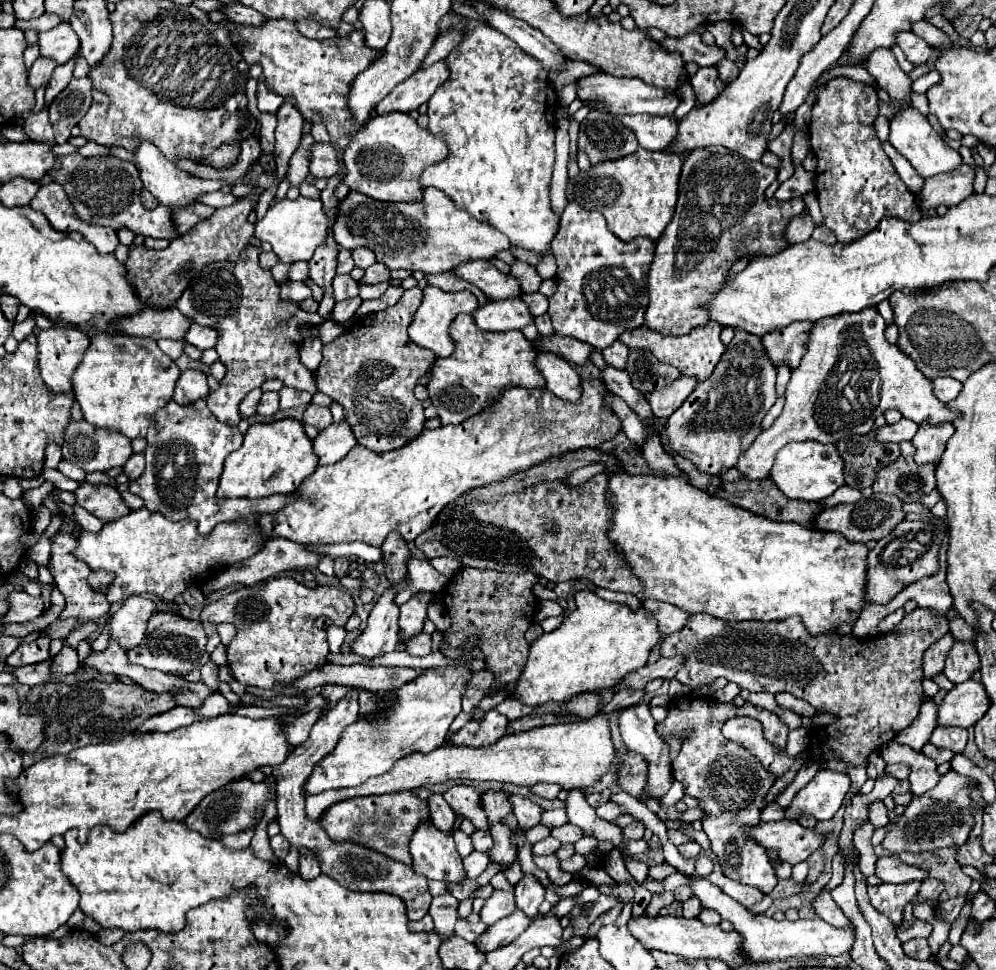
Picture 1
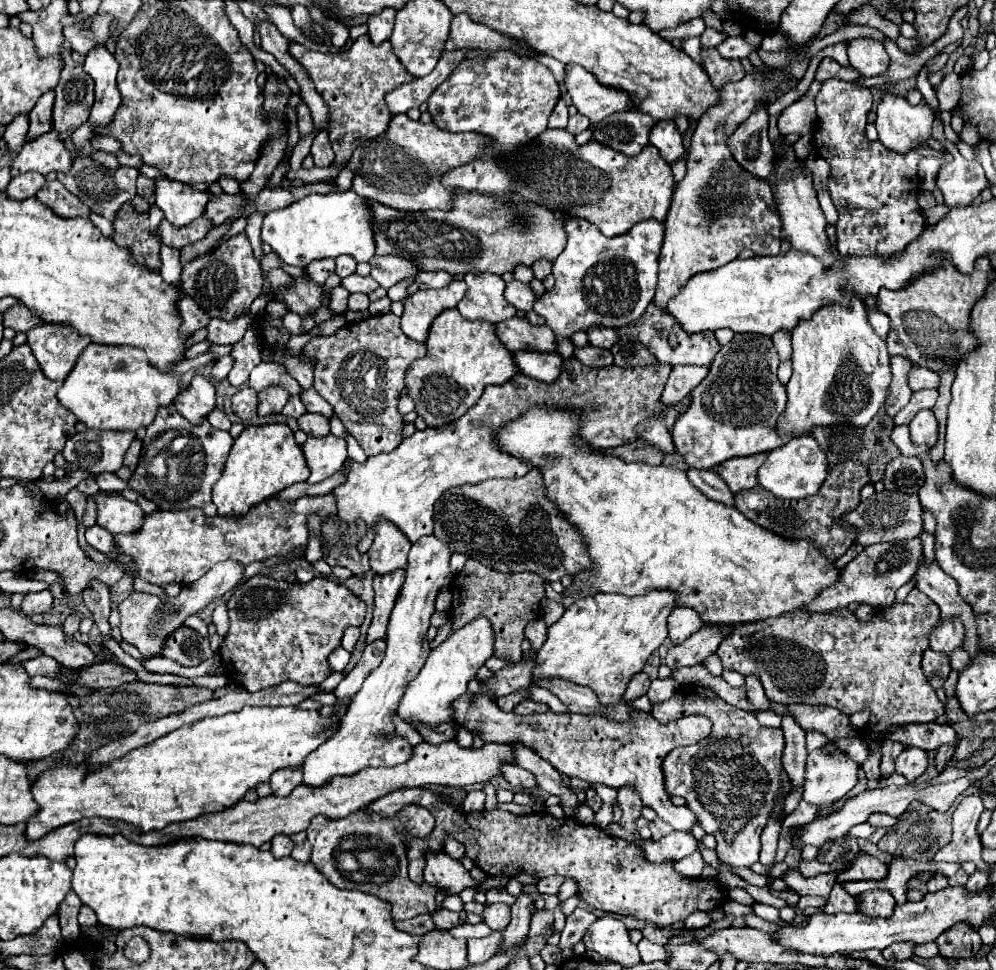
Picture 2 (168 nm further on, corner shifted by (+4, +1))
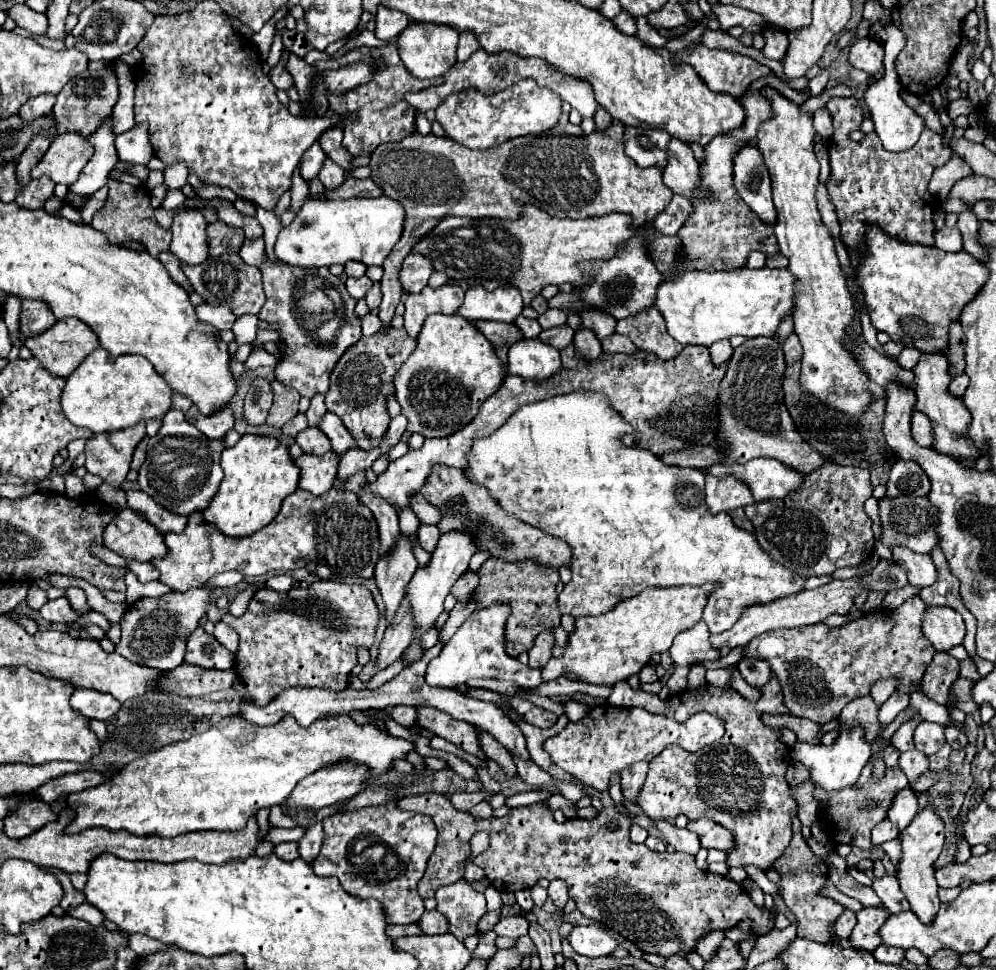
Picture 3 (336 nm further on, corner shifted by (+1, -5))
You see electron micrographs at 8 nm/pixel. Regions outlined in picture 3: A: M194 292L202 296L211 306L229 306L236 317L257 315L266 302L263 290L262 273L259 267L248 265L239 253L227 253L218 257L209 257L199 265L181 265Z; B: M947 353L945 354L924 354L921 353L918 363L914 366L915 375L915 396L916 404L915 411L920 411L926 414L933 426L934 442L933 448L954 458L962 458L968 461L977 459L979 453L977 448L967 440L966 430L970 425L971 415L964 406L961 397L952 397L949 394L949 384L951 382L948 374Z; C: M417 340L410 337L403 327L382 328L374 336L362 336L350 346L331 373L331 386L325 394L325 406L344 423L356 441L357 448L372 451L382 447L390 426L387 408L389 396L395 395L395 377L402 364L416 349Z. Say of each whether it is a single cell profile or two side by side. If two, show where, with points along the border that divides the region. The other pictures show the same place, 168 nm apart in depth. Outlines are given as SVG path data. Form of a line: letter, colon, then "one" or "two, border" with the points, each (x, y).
A: one
B: one
C: one

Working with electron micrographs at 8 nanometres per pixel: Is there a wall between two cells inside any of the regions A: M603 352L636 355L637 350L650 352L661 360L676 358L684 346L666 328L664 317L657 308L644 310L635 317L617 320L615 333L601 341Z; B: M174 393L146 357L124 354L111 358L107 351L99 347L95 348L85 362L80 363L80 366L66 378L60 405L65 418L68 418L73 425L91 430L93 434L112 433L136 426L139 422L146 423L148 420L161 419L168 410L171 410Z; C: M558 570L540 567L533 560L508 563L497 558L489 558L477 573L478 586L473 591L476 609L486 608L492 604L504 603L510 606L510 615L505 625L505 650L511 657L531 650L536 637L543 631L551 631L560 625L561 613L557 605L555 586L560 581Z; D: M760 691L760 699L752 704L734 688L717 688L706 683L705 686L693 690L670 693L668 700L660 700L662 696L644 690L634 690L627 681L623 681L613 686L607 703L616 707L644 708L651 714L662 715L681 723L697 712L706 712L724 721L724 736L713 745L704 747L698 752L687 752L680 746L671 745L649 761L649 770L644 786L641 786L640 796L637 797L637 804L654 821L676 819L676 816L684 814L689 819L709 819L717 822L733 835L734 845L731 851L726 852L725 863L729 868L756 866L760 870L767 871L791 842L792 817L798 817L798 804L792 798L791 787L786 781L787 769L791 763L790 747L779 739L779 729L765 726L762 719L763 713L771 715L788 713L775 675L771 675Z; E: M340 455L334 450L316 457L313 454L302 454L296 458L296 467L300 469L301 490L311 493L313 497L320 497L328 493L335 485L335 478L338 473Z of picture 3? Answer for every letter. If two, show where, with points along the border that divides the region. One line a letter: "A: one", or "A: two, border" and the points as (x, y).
A: two, border (615, 333), (625, 335), (638, 349)
B: one
C: one
D: one
E: one

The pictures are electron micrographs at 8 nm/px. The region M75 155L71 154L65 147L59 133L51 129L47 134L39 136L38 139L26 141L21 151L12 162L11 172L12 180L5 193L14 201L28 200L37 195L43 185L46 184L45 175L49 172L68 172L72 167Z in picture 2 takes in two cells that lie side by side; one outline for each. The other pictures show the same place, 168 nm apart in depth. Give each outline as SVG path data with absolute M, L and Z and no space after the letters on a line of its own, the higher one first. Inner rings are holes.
M51 129L38 139L26 141L12 162L12 177L34 171L45 176L49 172L68 172L75 155L65 147L59 133Z
M24 172L24 174L12 177L9 187L5 189L5 193L14 201L34 198L37 195L37 191L46 184L45 179L45 176L39 172Z

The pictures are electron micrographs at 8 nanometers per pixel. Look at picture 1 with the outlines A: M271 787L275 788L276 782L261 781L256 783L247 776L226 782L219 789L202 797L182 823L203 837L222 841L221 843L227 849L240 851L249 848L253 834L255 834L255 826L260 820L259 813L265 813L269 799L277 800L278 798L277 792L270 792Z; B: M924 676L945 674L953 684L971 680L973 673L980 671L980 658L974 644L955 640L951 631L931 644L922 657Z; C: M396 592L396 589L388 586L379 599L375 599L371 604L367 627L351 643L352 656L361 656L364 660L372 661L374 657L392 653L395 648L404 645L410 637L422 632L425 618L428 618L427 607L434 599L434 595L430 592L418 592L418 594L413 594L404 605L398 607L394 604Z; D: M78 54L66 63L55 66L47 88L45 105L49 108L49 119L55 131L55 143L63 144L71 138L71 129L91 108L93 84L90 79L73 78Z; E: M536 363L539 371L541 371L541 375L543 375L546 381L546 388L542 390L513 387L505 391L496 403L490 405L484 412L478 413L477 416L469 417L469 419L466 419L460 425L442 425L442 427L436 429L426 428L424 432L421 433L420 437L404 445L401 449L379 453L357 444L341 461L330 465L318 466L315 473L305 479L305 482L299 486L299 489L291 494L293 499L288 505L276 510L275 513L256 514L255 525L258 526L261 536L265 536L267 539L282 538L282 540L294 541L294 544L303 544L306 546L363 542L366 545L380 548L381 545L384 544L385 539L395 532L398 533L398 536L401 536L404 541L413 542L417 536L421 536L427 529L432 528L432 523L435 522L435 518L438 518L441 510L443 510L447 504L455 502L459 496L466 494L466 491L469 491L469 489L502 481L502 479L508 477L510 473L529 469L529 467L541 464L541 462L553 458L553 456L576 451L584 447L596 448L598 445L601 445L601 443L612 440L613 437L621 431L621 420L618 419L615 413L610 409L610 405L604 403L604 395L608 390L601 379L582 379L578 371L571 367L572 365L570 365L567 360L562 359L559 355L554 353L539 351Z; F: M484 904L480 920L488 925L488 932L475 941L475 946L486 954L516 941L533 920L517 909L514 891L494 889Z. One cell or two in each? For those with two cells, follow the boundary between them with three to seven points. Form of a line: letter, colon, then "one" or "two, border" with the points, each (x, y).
A: two, border (253, 830), (250, 828), (235, 834), (225, 834), (220, 840)
B: two, border (955, 640), (947, 653), (943, 671)
C: two, border (400, 607), (397, 619), (399, 645)
D: two, border (72, 77), (51, 100), (48, 106)
E: two, border (582, 379), (580, 398), (574, 402), (563, 400), (546, 387)
F: two, border (516, 910), (502, 917), (488, 926)

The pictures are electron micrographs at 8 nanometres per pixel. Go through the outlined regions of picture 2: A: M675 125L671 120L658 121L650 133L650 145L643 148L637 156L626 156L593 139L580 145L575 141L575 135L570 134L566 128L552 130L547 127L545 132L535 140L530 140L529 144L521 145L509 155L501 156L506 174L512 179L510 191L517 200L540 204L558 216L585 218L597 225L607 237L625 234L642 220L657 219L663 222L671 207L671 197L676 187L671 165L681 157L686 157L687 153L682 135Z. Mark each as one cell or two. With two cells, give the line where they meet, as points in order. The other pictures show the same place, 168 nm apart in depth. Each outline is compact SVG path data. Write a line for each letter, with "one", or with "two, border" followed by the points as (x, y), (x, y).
A: two, border (650, 145), (659, 155), (670, 165)

